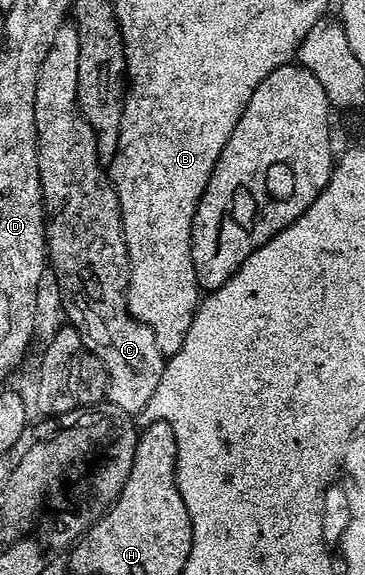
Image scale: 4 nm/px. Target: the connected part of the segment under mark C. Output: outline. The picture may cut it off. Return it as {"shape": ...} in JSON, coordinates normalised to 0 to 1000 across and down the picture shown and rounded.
{"shape":[[[173,38],[151,52],[140,80],[129,87],[129,94],[118,101],[118,108],[101,118],[101,155],[96,157],[96,170],[90,183],[96,184],[96,212],[101,214],[101,240],[107,245],[110,263],[129,277],[145,283],[145,299],[156,304],[156,313],[167,318],[173,332],[173,351],[200,351],[200,358],[216,365],[216,393],[222,403],[238,403],[238,417],[244,428],[255,424],[255,445],[266,438],[266,452],[277,452],[277,459],[288,459],[288,466],[266,466],[271,480],[277,480],[277,497],[266,504],[277,504],[271,518],[173,518],[173,536],[189,548],[186,562],[211,572],[211,579],[222,583],[222,597],[241,610],[252,612],[258,619],[274,626],[277,635],[288,638],[288,652],[293,656],[293,696],[296,701],[310,701],[307,708],[323,718],[334,717],[375,717],[375,720],[395,718],[403,699],[414,699],[414,685],[425,685],[425,671],[436,671],[441,652],[452,642],[455,621],[444,619],[436,602],[425,595],[425,581],[414,581],[414,574],[397,563],[381,563],[362,550],[353,548],[353,527],[342,517],[345,508],[353,506],[353,437],[342,426],[342,409],[337,407],[337,393],[332,391],[332,367],[326,365],[326,351],[321,350],[321,334],[310,329],[310,317],[299,311],[290,294],[282,290],[279,280],[266,275],[266,249],[260,247],[260,233],[249,226],[249,219],[222,203],[222,191],[211,184],[211,144],[216,143],[216,59],[211,57],[211,43],[197,38]]]}

